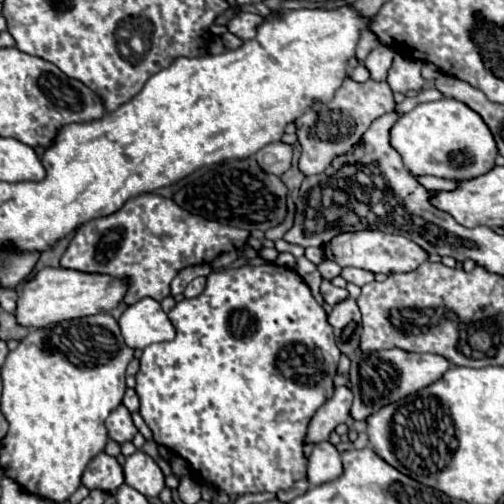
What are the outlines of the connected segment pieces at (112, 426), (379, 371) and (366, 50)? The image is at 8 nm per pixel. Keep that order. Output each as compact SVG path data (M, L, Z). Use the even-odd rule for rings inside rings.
M123 404L117 406L109 414L109 418L105 420L105 426L107 426L109 438L119 442L119 444L123 444L127 440L133 440L133 436L137 434L137 428L135 428L135 424L131 420L131 414L129 414L129 410Z
M399 348L381 350L381 352L357 352L351 358L351 392L353 392L353 406L351 416L353 420L365 420L369 414L375 414L381 406L389 402L397 402L433 382L437 382L449 368L449 362L439 354L415 354L405 352Z
M369 29L361 32L361 36L356 48L356 58L364 61L368 54L379 45L379 39Z

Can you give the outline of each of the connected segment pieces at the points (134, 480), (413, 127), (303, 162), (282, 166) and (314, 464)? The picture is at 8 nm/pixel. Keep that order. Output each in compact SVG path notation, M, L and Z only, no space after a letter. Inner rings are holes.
M137 450L135 454L127 456L123 468L125 468L125 484L139 490L147 498L159 496L159 492L165 488L165 474L161 472L159 464L143 450Z
M453 98L417 104L411 112L397 118L389 140L413 176L431 174L453 182L465 182L487 174L495 166L497 156L497 144L483 118Z
M345 78L341 88L335 92L335 104L315 104L309 112L305 112L301 118L295 120L297 124L297 138L303 146L299 168L305 176L323 172L329 162L339 154L351 154L353 146L359 142L361 134L369 128L369 124L387 114L393 112L395 100L393 92L387 82L373 82L367 80L363 84L353 82L351 78Z
M271 142L257 152L257 162L265 172L281 176L291 166L291 146L285 142Z
M319 442L309 456L307 482L311 486L325 484L339 478L341 472L343 472L343 464L337 448L331 442Z

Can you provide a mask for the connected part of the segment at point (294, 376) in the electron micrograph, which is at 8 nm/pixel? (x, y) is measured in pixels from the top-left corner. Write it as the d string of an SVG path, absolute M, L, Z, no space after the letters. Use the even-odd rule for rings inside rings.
M273 262L261 266L241 266L211 272L207 276L205 290L197 298L185 298L179 304L175 304L169 312L169 320L175 326L177 336L173 338L173 342L159 342L147 346L141 356L141 368L135 376L135 392L141 402L139 414L151 428L155 442L165 448L171 448L175 454L185 458L195 476L199 478L199 482L209 482L229 496L241 496L249 492L277 492L291 488L297 480L305 478L307 458L303 456L303 438L307 432L307 424L311 416L317 412L317 408L321 408L333 396L333 378L337 374L337 362L341 356L339 348L335 346L333 328L327 322L327 314L313 298L313 292L305 284L305 280L297 272L277 266Z

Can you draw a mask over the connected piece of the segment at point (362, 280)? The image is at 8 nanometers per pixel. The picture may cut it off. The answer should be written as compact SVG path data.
M343 268L341 276L347 280L347 282L353 282L357 286L365 286L369 282L375 280L375 274L369 272L369 270L361 270L361 268Z

